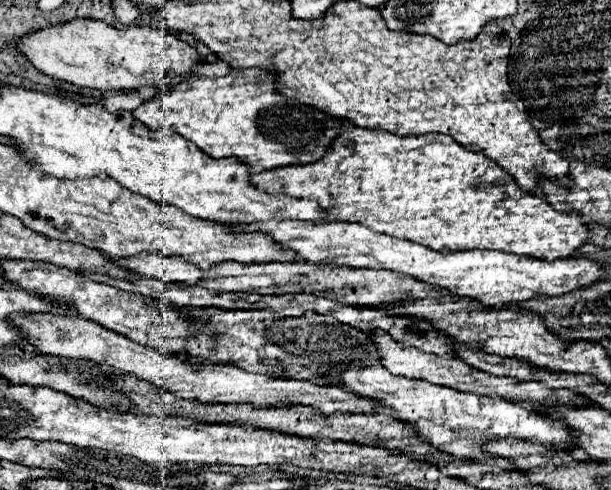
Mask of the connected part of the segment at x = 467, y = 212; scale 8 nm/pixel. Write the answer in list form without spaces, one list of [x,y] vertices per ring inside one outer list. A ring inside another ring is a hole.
[[[346,128],[332,148],[312,164],[290,164],[288,168],[262,170],[254,174],[252,184],[270,194],[288,194],[292,198],[316,200],[332,220],[356,222],[366,228],[404,238],[436,252],[458,252],[458,250],[500,250],[538,260],[570,258],[580,244],[590,236],[588,228],[580,222],[576,212],[556,212],[548,202],[534,194],[524,194],[512,176],[498,168],[496,162],[468,152],[446,134],[424,134],[400,138],[384,130]]]

